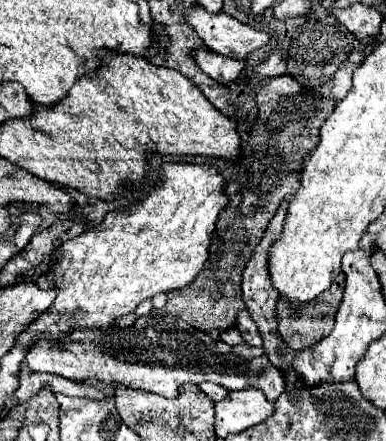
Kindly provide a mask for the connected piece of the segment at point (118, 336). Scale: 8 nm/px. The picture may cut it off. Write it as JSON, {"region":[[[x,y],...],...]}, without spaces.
{"region":[[[157,309],[147,317],[139,317],[129,329],[109,327],[107,331],[77,331],[67,335],[63,343],[39,341],[25,353],[25,365],[33,371],[55,373],[75,383],[97,379],[109,385],[115,383],[117,387],[151,391],[167,399],[175,399],[179,385],[199,385],[203,381],[213,381],[229,391],[253,387],[263,391],[271,403],[285,391],[285,375],[271,365],[267,355],[243,359],[235,355],[227,343],[215,341],[183,319]]]}

